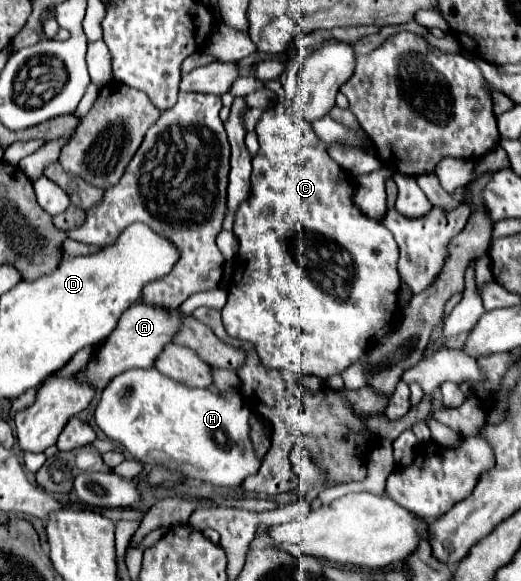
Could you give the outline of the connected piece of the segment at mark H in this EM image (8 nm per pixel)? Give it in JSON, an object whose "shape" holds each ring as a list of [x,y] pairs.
{"shape":[[[155,367],[129,369],[117,375],[103,389],[101,399],[95,407],[97,427],[111,441],[117,441],[131,459],[147,465],[163,463],[167,469],[179,471],[189,479],[213,483],[219,487],[239,487],[249,475],[255,475],[259,471],[261,459],[249,437],[249,415],[251,411],[245,407],[241,395],[233,391],[221,391],[219,395],[215,395],[209,389],[185,387],[161,375]]]}

